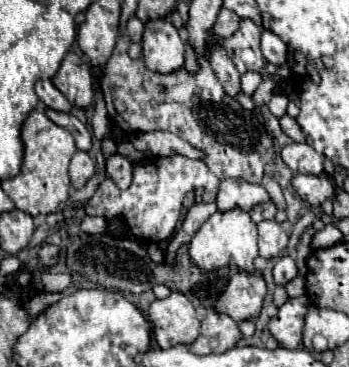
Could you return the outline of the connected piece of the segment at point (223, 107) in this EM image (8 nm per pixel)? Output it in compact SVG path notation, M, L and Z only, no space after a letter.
M119 36L113 56L105 64L103 78L101 78L101 90L103 90L107 108L111 110L111 116L117 122L117 126L125 132L157 132L157 130L173 132L173 134L181 136L183 140L187 140L191 146L197 146L207 152L207 166L217 178L221 178L221 180L241 178L249 184L259 184L263 178L265 164L269 164L275 154L273 140L261 128L261 124L253 112L243 110L237 100L233 100L225 94L211 64L201 58L197 74L189 74L185 68L171 72L171 74L157 74L157 72L147 70L141 58L131 60L127 54L127 48L129 48L129 38Z

